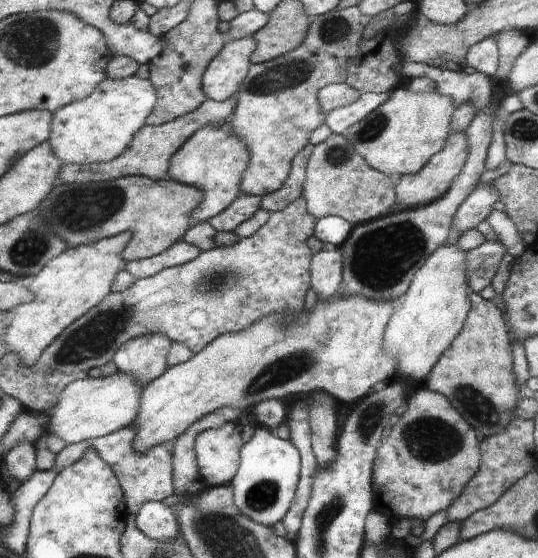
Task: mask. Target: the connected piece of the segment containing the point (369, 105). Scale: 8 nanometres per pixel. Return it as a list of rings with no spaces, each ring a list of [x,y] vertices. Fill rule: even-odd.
[[[363,93],[354,103],[329,111],[325,124],[330,127],[334,134],[346,135],[350,127],[354,126],[356,122],[362,121],[368,114],[382,106],[390,98],[390,93]]]

